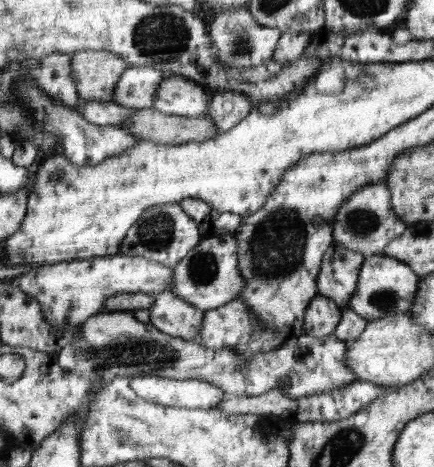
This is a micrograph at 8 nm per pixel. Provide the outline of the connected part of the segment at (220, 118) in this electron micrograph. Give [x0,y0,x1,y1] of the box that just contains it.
[206,92,251,133]

